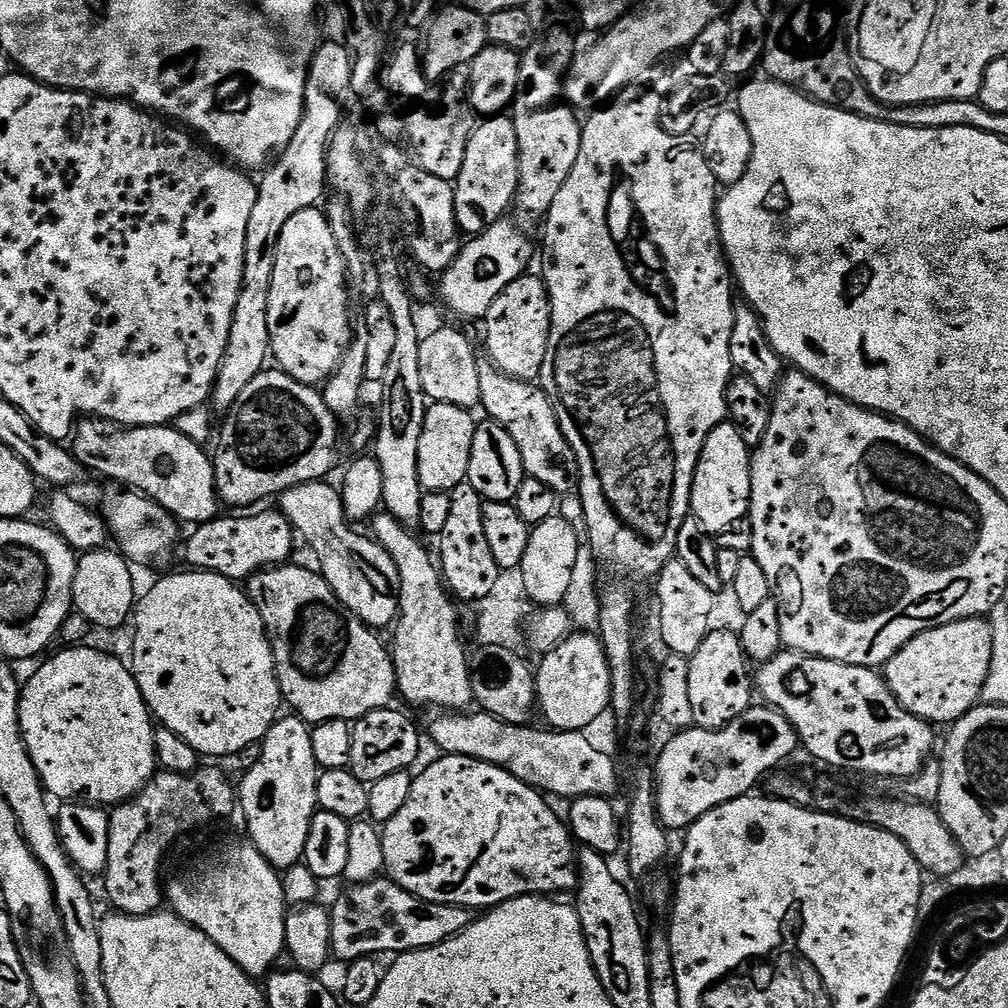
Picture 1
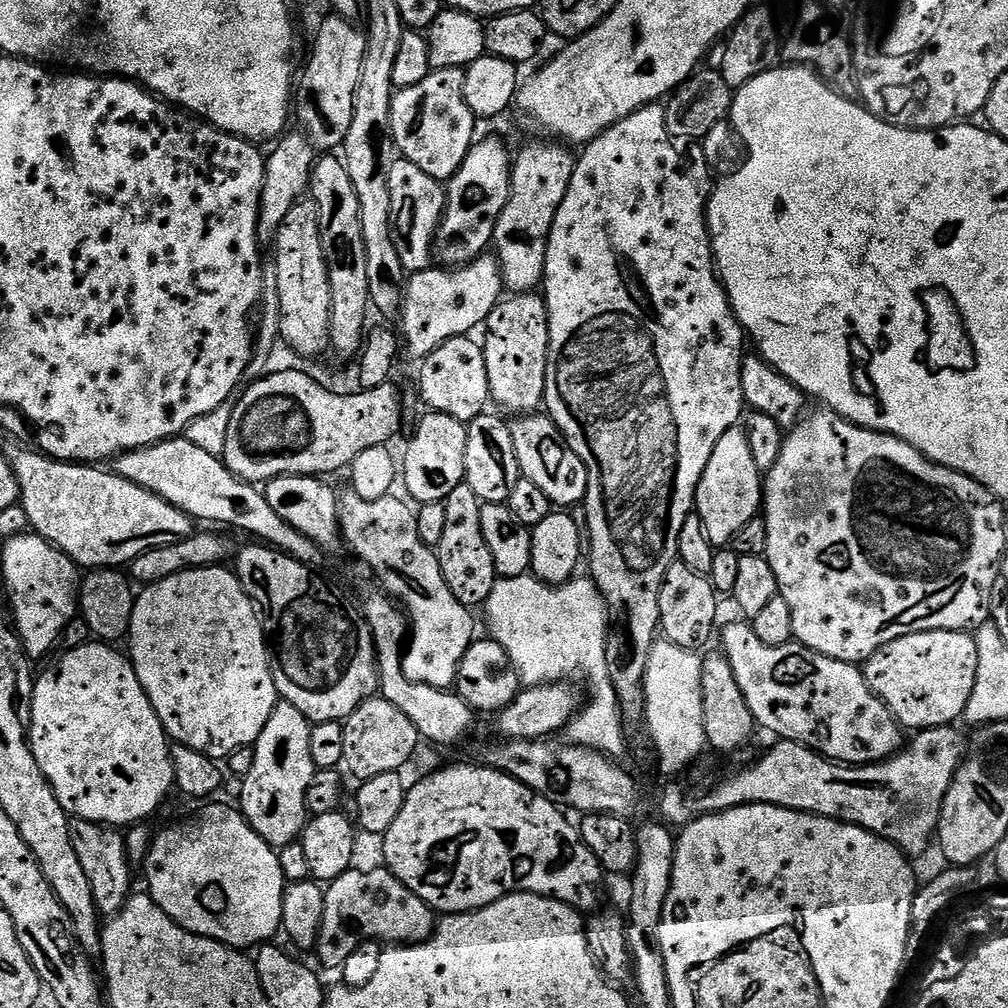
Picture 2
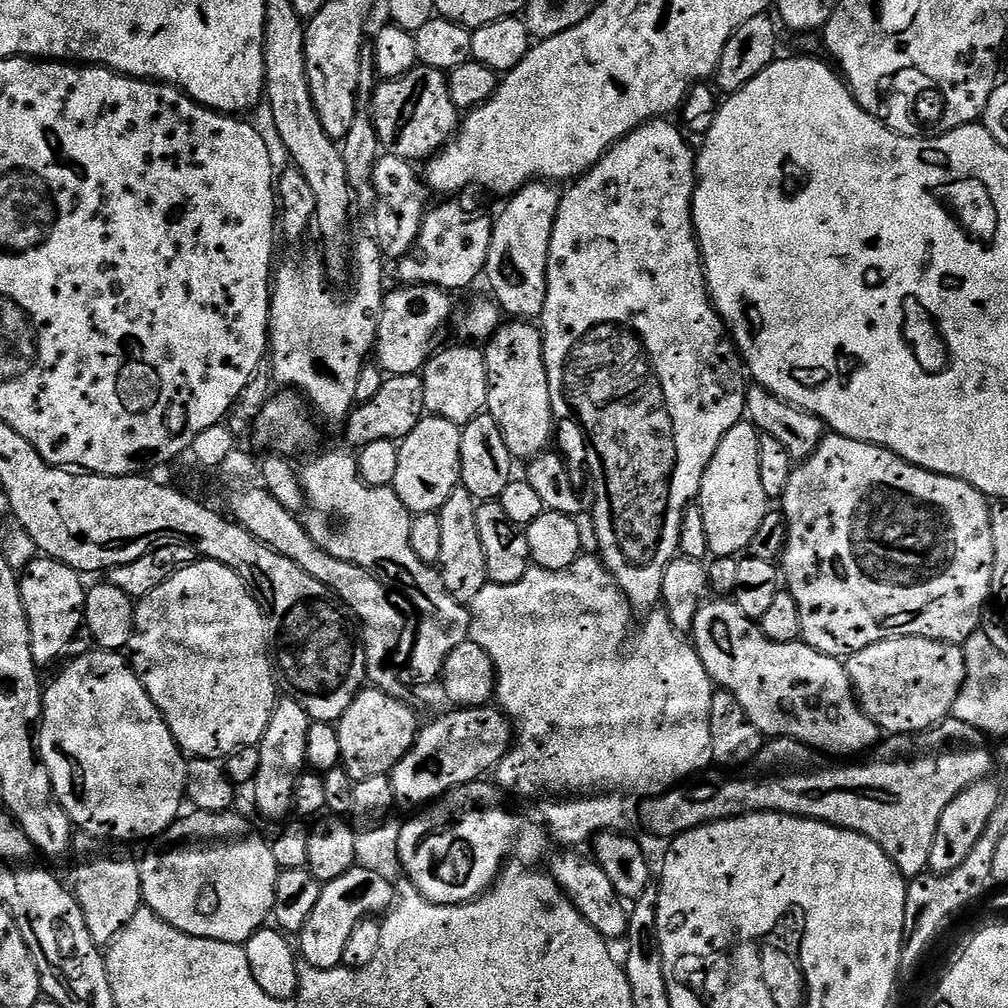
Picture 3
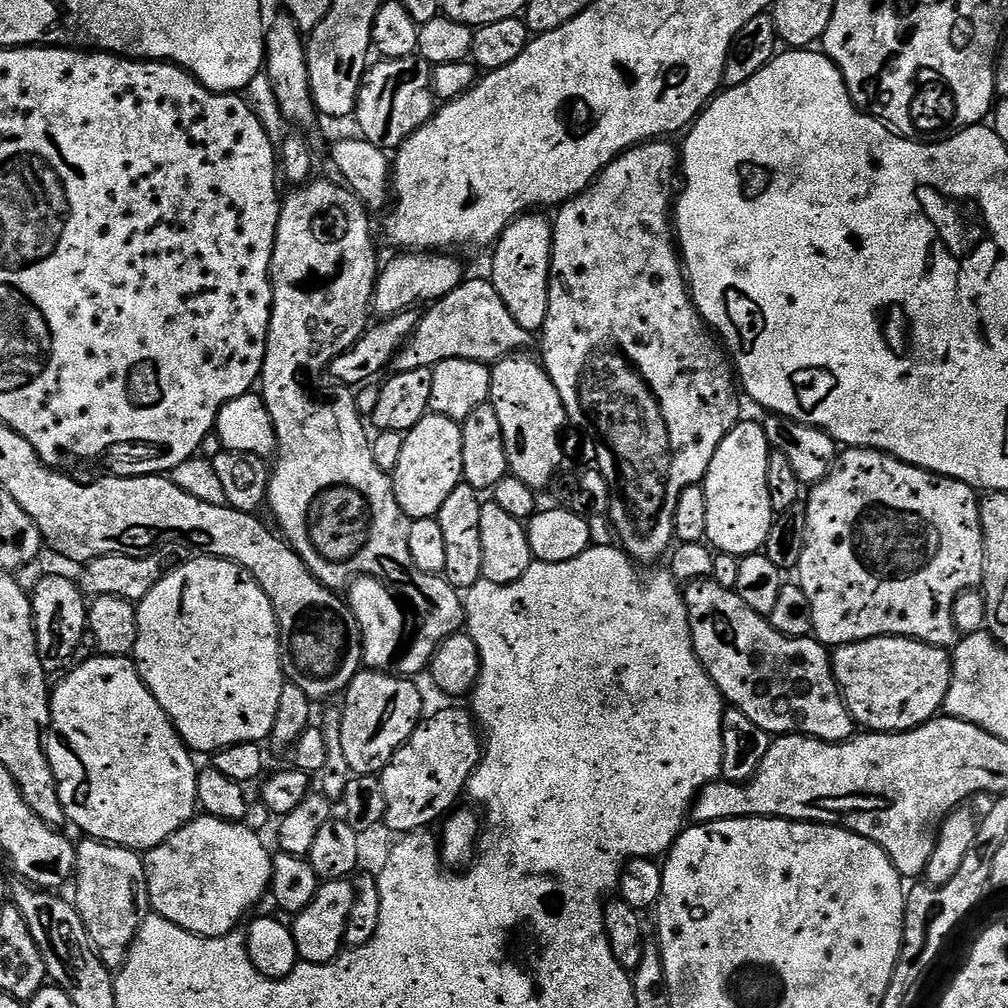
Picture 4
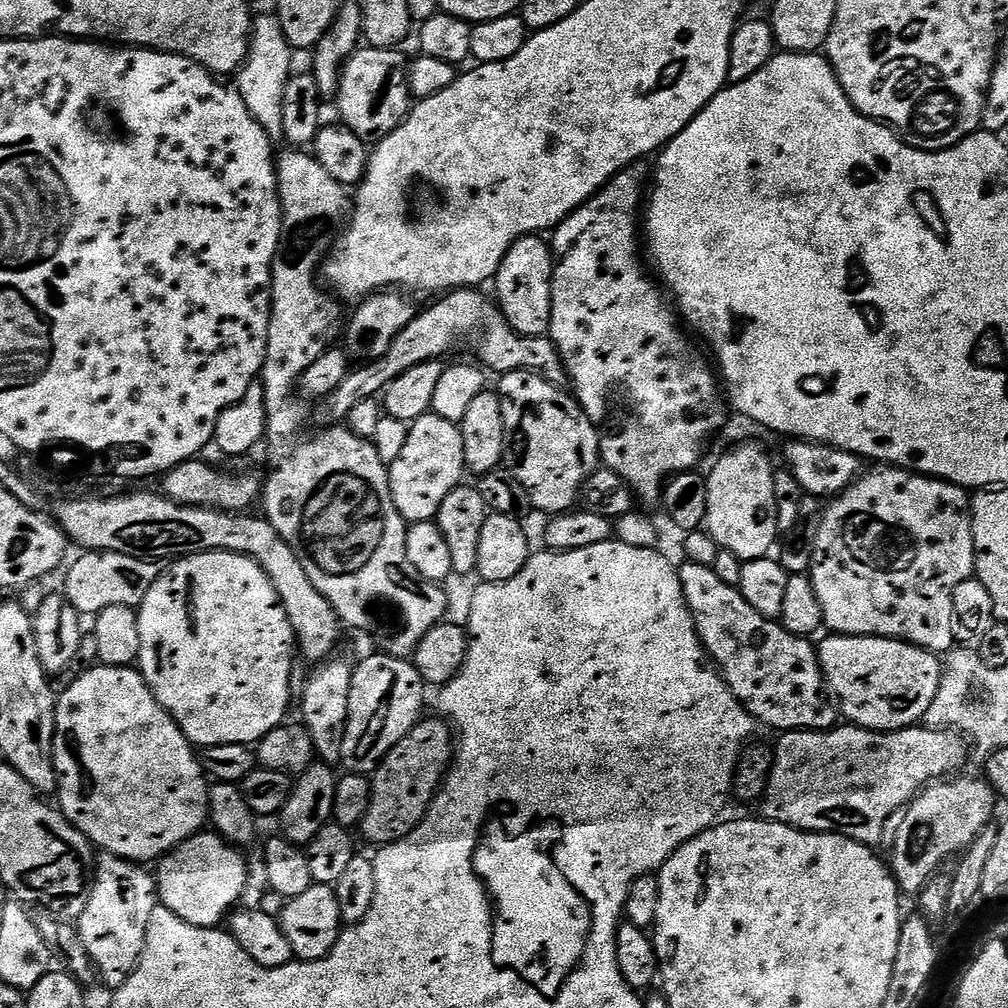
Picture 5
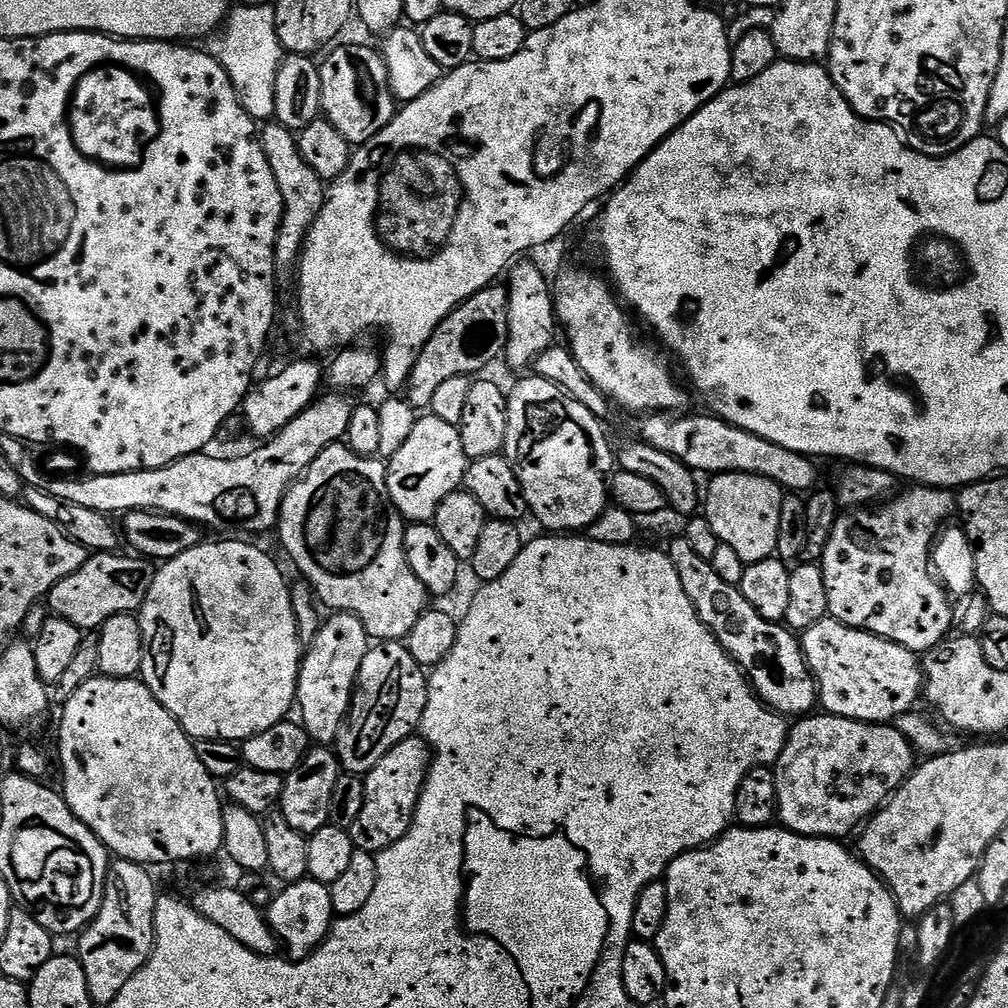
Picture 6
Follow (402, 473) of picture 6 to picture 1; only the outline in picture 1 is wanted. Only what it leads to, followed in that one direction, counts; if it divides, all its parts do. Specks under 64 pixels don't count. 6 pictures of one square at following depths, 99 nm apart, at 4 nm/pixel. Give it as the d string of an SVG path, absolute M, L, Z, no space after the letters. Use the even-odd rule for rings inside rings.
M432 404L429 407L422 438L418 438L418 478L425 492L446 492L451 494L468 478L470 466L470 446L474 442L477 421L467 408L449 404Z

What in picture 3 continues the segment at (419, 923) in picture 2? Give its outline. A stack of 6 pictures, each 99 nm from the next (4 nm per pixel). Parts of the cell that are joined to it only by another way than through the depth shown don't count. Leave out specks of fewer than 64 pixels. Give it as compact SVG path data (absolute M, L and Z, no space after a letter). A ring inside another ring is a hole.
M363 866L352 868L346 874L327 881L320 889L314 914L310 914L306 926L298 933L298 952L303 963L309 968L341 967L346 942L350 939L354 926L363 920L387 913L397 899L398 888L393 881Z

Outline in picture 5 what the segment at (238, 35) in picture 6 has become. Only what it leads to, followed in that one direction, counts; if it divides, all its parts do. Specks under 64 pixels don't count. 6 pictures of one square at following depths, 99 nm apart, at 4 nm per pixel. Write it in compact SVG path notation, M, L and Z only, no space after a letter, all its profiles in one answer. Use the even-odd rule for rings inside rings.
M270 12L257 15L253 21L252 35L249 36L248 57L236 74L236 87L242 94L246 108L276 144L281 143L284 137L282 104L285 101L285 88L293 71L292 56L294 52L288 39L282 34L280 20Z

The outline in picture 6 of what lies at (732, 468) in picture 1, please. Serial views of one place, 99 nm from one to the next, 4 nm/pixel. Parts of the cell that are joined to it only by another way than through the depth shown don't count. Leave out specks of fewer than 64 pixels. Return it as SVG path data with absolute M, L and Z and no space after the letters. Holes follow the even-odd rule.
M722 474L707 481L703 515L710 522L721 544L731 546L745 565L767 560L775 553L778 542L778 522L782 518L785 491L773 480L754 474Z

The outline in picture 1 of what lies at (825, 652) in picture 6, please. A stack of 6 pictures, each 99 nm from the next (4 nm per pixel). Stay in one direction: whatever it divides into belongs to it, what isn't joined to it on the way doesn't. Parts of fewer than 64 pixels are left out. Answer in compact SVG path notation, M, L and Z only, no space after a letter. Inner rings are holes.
M978 616L918 634L882 669L897 702L933 726L951 726L981 703L986 674L990 674L990 626Z

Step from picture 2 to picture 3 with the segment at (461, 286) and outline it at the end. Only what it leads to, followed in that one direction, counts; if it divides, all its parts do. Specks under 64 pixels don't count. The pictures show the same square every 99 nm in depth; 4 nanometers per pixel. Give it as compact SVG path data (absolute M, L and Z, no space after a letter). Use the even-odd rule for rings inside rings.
M410 284L407 286L396 286L389 291L384 298L384 309L380 315L380 334L376 338L374 349L375 359L379 367L388 376L414 376L428 363L428 357L433 355L432 343L440 332L444 323L451 321L454 316L452 312L453 297L443 288L435 288L429 284Z

